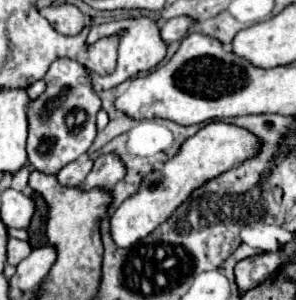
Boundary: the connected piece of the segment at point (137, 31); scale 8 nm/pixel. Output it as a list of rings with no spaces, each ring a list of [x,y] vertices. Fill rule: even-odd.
[[[140,17],[140,19],[124,19],[124,21],[116,21],[116,23],[104,23],[104,25],[94,25],[86,37],[86,43],[96,43],[98,39],[102,37],[110,37],[114,33],[122,33],[118,37],[118,65],[116,65],[116,71],[110,73],[110,75],[98,75],[90,69],[88,75],[92,79],[92,85],[94,85],[94,91],[104,91],[104,89],[112,89],[116,85],[120,85],[122,81],[134,77],[136,73],[140,71],[150,71],[154,69],[166,55],[166,43],[162,43],[160,35],[158,35],[158,27],[152,19],[146,19],[146,17]],[[126,27],[126,33],[122,33]]]

